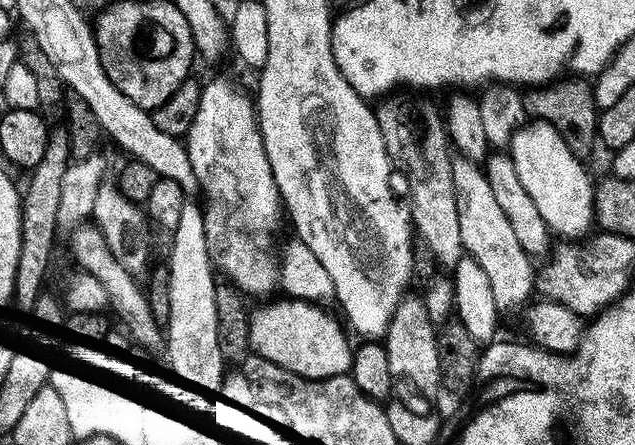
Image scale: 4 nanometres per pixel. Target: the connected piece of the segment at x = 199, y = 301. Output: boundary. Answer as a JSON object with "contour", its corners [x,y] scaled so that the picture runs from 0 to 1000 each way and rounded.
{"contour":[[[291,447],[287,463],[280,508],[269,528],[271,557],[268,580],[263,578],[266,602],[268,710],[266,724],[258,735],[261,757],[260,807],[272,836],[271,843],[288,870],[299,867],[309,876],[299,879],[294,890],[294,917],[302,926],[323,928],[331,912],[331,894],[323,885],[335,888],[345,879],[356,843],[356,811],[350,796],[342,762],[340,739],[340,683],[339,647],[342,640],[337,596],[329,580],[328,546],[324,544],[323,499],[320,465],[302,449]]]}

